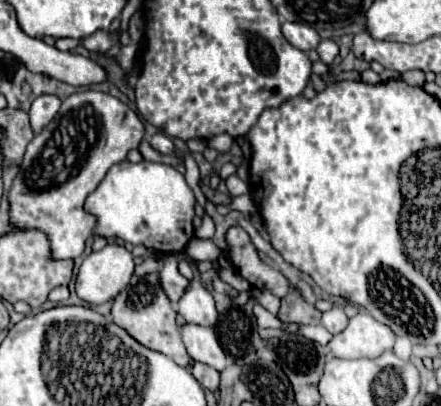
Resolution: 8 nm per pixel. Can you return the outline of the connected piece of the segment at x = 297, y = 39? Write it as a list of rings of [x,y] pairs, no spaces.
[[[285,22],[285,24],[281,26],[281,30],[283,30],[283,36],[287,38],[287,42],[291,42],[295,48],[299,48],[299,50],[303,50],[303,52],[317,48],[317,44],[321,42],[319,34],[317,34],[313,28],[305,26],[305,24]]]

